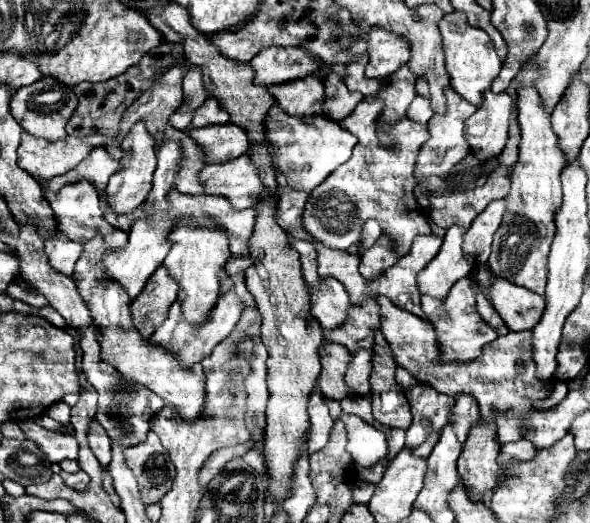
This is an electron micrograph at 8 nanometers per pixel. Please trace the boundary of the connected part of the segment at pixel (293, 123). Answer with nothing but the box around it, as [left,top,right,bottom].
[263,105,357,193]

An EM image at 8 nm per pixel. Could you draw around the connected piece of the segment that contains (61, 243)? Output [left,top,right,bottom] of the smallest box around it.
[45,233,83,275]

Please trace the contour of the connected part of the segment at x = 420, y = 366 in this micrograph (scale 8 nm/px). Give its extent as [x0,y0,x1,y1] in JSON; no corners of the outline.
[377,297,553,445]

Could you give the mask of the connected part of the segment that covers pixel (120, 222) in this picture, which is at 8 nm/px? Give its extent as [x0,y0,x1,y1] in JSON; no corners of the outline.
[105,207,144,232]

